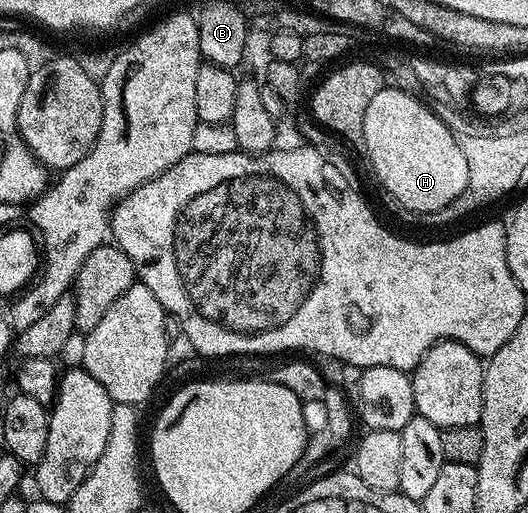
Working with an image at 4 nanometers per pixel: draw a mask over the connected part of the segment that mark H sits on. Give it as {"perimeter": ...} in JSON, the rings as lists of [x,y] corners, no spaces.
{"perimeter":[[[386,85],[371,105],[367,105],[367,117],[363,117],[363,150],[369,154],[369,163],[377,174],[385,191],[405,211],[431,212],[443,209],[454,201],[469,180],[467,161],[463,149],[453,134],[424,107],[413,95],[396,91]]]}

